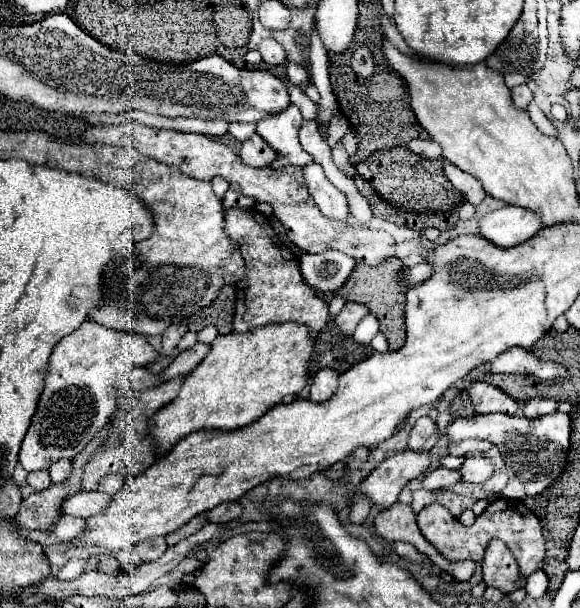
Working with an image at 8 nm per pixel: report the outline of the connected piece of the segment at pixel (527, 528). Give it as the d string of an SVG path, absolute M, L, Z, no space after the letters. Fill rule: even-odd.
M494 499L488 509L476 517L476 523L472 527L462 525L446 507L442 505L428 505L418 513L418 527L422 535L438 549L440 555L444 555L450 563L472 559L476 563L484 561L486 547L492 539L500 539L508 545L508 549L514 553L520 575L528 577L534 571L544 567L544 537L540 529L540 519L522 503L522 501L510 501L510 499Z

